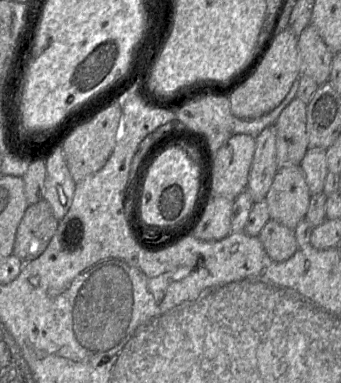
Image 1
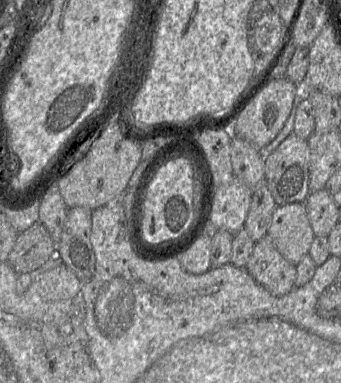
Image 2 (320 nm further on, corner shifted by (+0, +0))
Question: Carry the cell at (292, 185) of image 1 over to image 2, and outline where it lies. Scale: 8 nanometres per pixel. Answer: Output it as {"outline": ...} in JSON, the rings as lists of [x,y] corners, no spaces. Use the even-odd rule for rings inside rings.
{"outline":[[[306,203],[277,205],[267,234],[281,255],[297,266],[315,237]]]}

